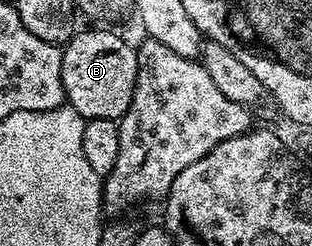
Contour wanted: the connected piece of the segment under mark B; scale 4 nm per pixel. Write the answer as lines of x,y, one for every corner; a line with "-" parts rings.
83,29
73,33
62,49
65,102
87,120
110,119
119,122
130,107
130,99
134,99
134,83
138,79
136,49
108,29

